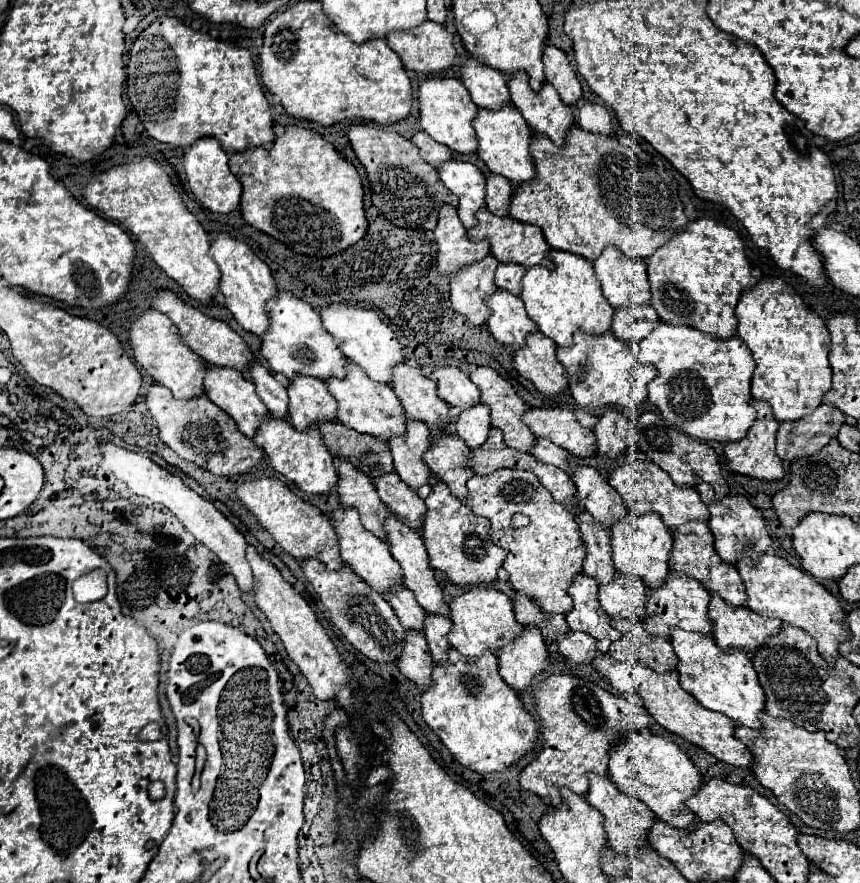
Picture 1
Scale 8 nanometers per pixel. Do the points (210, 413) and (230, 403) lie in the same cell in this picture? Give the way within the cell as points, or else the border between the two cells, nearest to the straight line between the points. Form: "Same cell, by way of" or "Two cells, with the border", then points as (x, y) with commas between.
Two cells, with the border (205, 395), (218, 408), (221, 408), (228, 416), (232, 417), (238, 430), (241, 430), (244, 436), (253, 439)

